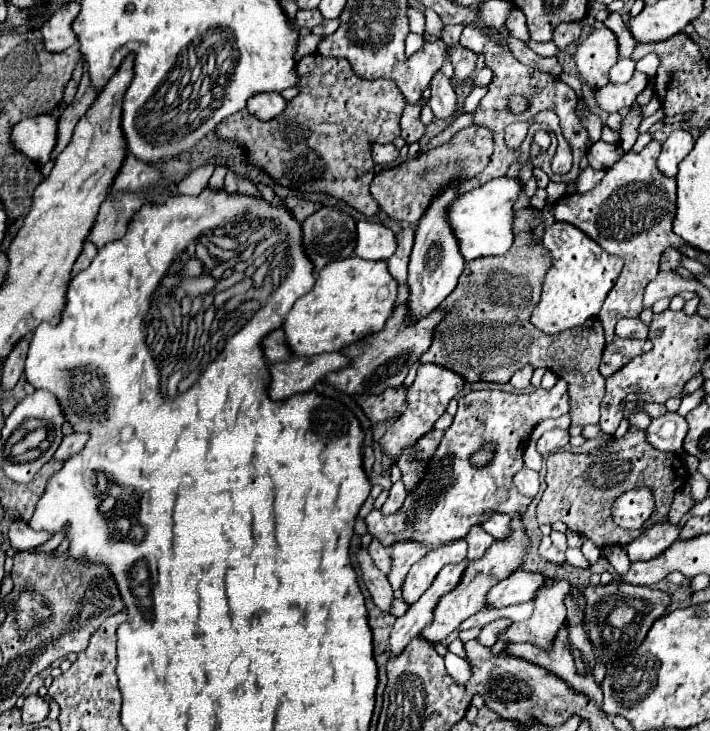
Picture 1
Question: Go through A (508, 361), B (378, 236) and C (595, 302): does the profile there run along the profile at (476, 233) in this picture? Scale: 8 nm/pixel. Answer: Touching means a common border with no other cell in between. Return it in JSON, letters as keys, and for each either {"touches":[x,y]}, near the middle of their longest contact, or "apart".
{"A":{"touches":[506,251]},"B":"apart","C":"apart"}

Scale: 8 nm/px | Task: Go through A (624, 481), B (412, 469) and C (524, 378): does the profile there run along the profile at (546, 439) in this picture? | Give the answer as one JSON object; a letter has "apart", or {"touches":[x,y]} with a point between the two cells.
{"A":{"touches":[559,450]},"B":"apart","C":"apart"}

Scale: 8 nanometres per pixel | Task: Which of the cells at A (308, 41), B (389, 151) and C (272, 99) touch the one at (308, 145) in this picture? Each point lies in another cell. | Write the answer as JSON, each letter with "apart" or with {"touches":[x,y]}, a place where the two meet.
{"A":{"touches":[306,55]},"B":{"touches":[380,144]},"C":{"touches":[275,116]}}

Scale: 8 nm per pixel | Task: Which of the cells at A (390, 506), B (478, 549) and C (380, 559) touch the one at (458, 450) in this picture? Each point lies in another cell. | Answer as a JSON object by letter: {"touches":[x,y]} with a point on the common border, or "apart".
{"A":{"touches":[398,509]},"B":{"touches":[470,529]},"C":{"touches":[381,542]}}

